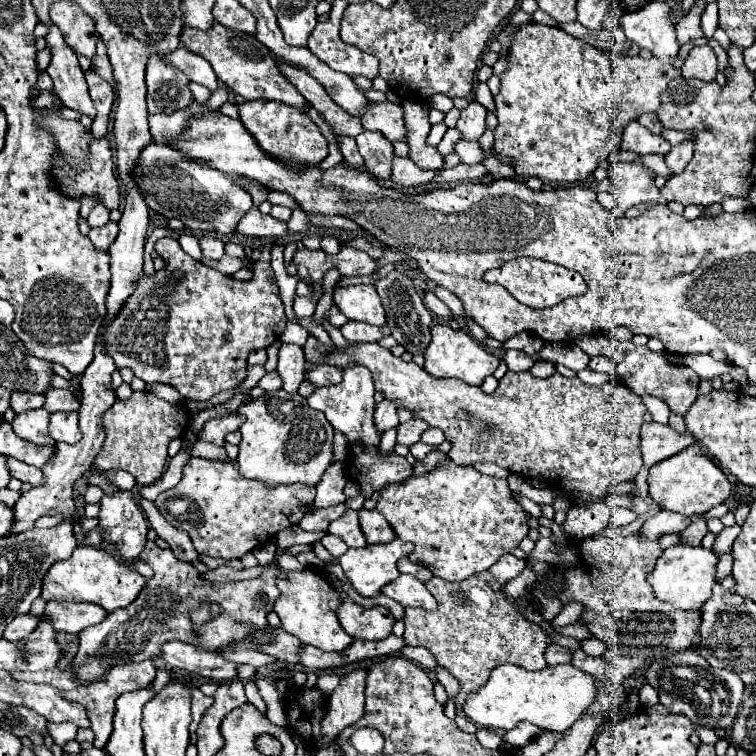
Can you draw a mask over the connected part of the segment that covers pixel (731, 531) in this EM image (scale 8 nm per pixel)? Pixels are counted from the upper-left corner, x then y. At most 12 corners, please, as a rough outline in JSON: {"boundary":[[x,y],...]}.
{"boundary":[[738,525],[726,527],[716,537],[716,555],[732,551],[732,543],[740,533]]}

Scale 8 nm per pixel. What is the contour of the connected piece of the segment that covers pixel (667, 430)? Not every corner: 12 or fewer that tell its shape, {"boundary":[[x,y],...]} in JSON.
{"boundary":[[642,425],[646,467],[680,453],[696,439],[670,425]]}

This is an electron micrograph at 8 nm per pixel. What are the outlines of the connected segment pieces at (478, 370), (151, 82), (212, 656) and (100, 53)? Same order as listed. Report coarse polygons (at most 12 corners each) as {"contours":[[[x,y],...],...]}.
{"contours":[[[432,325],[424,371],[480,387],[500,363],[462,329]],[[148,59],[148,113],[172,115],[192,101],[190,79]],[[168,641],[160,657],[174,669],[210,681],[238,677],[220,651]],[[98,39],[96,59],[92,67],[100,73],[112,87],[116,81],[112,79],[112,67],[106,57],[106,47],[102,39]]]}

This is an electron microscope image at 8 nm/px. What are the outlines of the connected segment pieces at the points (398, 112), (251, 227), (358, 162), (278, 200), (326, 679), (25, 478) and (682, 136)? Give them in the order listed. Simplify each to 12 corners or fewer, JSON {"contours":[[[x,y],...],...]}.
{"contours":[[[372,103],[360,115],[362,129],[388,141],[406,141],[400,105]],[[252,207],[236,233],[248,237],[284,237],[286,223]],[[352,137],[340,139],[340,151],[350,167],[364,167]],[[269,189],[267,201],[291,210],[299,208],[288,194]],[[322,673],[316,687],[330,697],[338,685],[334,673]],[[8,459],[12,477],[36,487],[44,483],[42,469]],[[665,129],[660,136],[675,146],[690,138],[689,133]]]}

